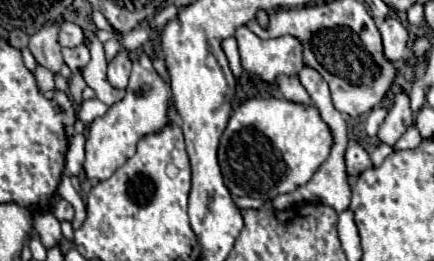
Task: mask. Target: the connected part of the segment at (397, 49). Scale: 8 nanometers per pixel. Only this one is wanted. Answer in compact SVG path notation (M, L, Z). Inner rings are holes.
M384 19L378 23L378 31L382 35L384 45L384 57L390 63L398 63L404 57L404 51L408 51L408 31L398 19Z

